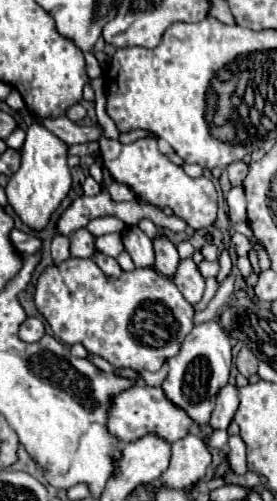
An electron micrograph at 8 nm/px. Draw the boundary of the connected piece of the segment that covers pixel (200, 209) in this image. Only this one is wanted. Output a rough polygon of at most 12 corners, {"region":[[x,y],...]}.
{"region":[[100,138],[104,166],[142,202],[194,230],[214,224],[216,188],[158,152]]}

